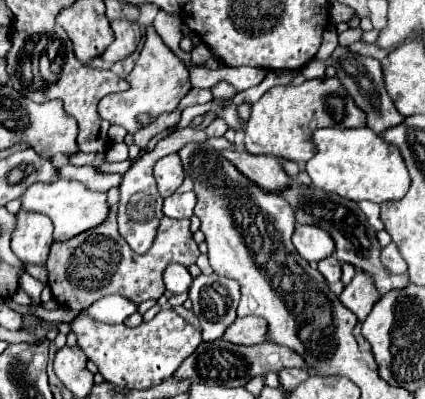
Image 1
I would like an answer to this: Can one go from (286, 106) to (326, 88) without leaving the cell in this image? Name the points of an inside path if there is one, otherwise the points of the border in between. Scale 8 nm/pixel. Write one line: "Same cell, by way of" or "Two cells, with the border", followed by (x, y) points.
Same cell, by way of (303, 96)

